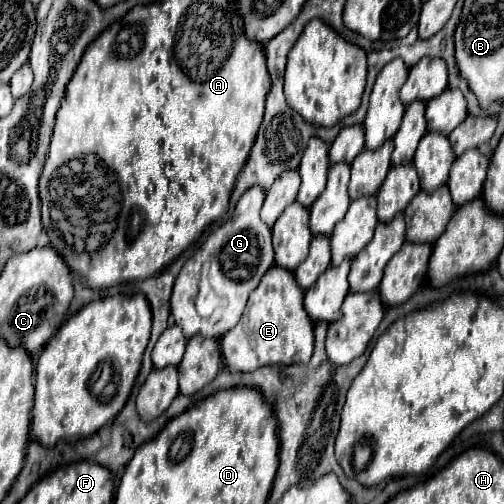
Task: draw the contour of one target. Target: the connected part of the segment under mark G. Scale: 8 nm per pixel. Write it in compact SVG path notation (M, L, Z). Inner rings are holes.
M260 187L248 189L228 223L220 225L210 237L204 241L200 251L186 261L182 267L174 291L170 297L170 311L174 315L176 325L182 327L184 337L190 339L194 335L204 337L222 337L228 329L232 329L246 307L248 295L252 289L260 283L262 275L274 265L274 249L270 241L270 227L260 219L260 209L264 203L266 193ZM204 263L210 263L210 285L214 289L214 295L208 301L208 311L198 311L198 293L200 293L200 269Z

